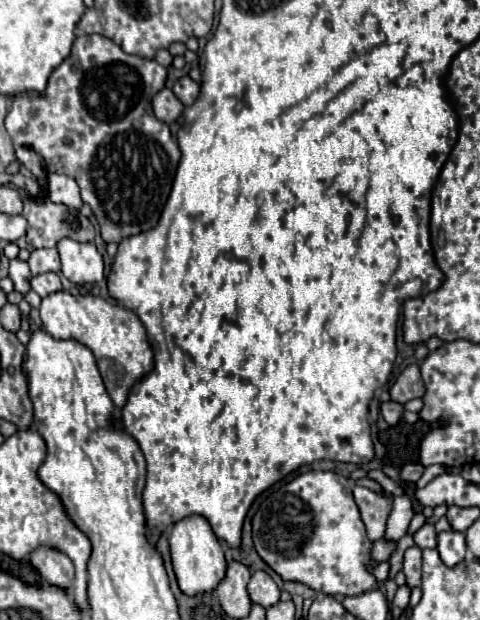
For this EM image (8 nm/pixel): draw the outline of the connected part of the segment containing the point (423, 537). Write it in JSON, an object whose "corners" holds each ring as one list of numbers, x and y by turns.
{"corners":[[433,524,421,526,421,528,413,534,413,540,415,540,415,544,417,544,421,550,425,550,425,548,435,548,435,546,437,546,435,526,433,526]]}

